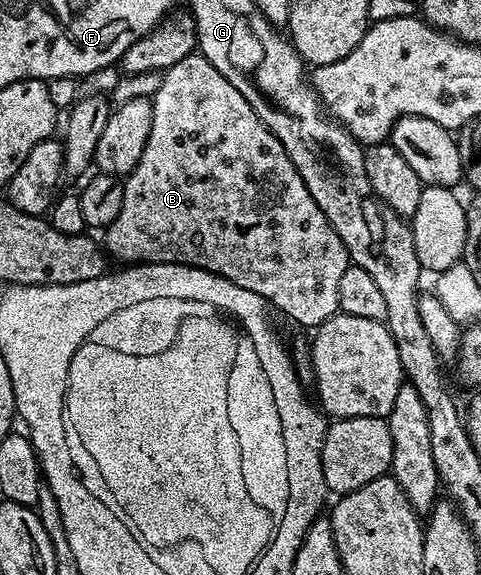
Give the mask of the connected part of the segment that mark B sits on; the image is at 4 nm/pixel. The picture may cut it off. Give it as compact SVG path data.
M191 53L184 56L176 65L165 68L162 75L162 84L159 91L152 98L154 112L152 113L152 133L148 133L148 145L144 145L144 153L140 153L140 161L125 176L123 182L123 205L120 207L119 216L116 217L104 229L106 236L101 236L100 243L105 254L111 260L119 259L122 265L137 265L139 263L191 263L193 267L203 267L228 277L236 285L256 293L261 299L265 299L271 308L283 311L294 323L302 327L316 329L328 317L339 314L337 297L339 294L340 277L343 276L346 267L351 264L350 254L346 252L344 241L332 229L328 217L316 205L312 193L304 185L296 165L288 157L284 145L279 139L260 121L260 117L248 105L248 101L240 93L238 83L227 72L216 69L212 61L208 61L200 53Z

